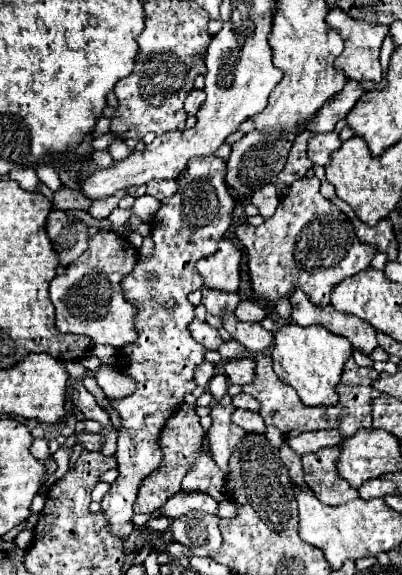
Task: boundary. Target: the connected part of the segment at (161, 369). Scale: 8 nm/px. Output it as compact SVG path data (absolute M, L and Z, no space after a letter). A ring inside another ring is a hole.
M198 156L186 164L184 172L178 176L178 192L168 200L162 200L162 206L152 220L154 254L150 258L138 258L134 270L122 278L124 298L138 310L134 326L138 340L118 350L118 354L126 358L120 360L118 366L124 376L136 382L136 392L110 400L110 406L122 420L116 452L118 478L100 502L108 530L120 540L126 540L134 530L134 524L130 522L134 516L132 504L142 480L160 466L162 456L156 436L176 406L184 402L184 394L196 388L194 370L204 362L206 348L188 332L188 324L194 320L194 306L186 296L204 284L204 278L194 264L216 252L218 242L232 224L232 210L236 204L228 188L224 188L224 168L226 162L218 156Z

